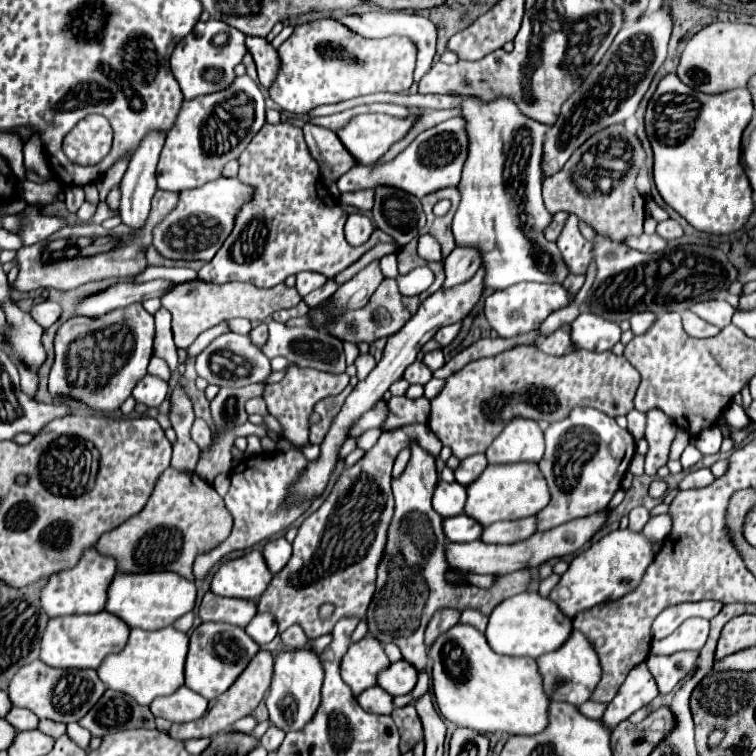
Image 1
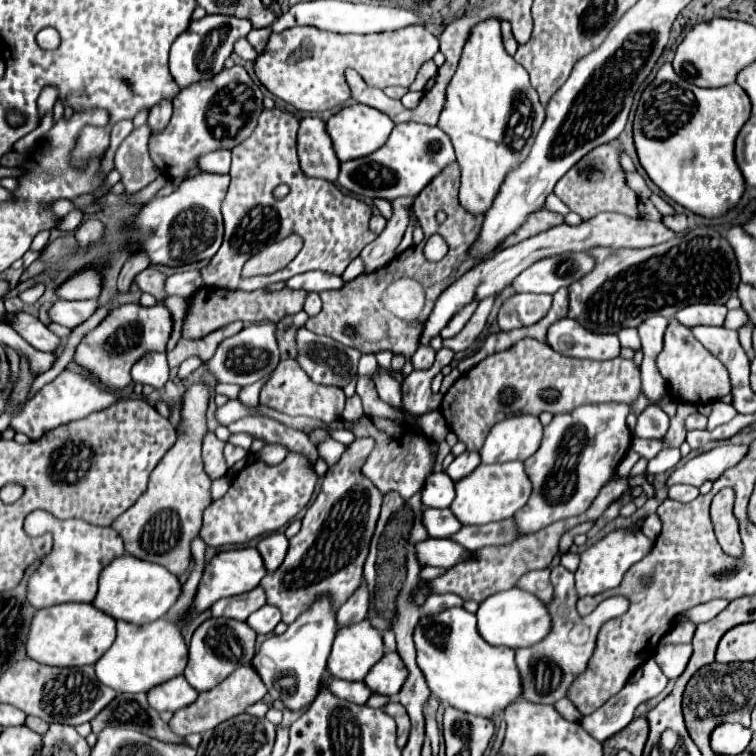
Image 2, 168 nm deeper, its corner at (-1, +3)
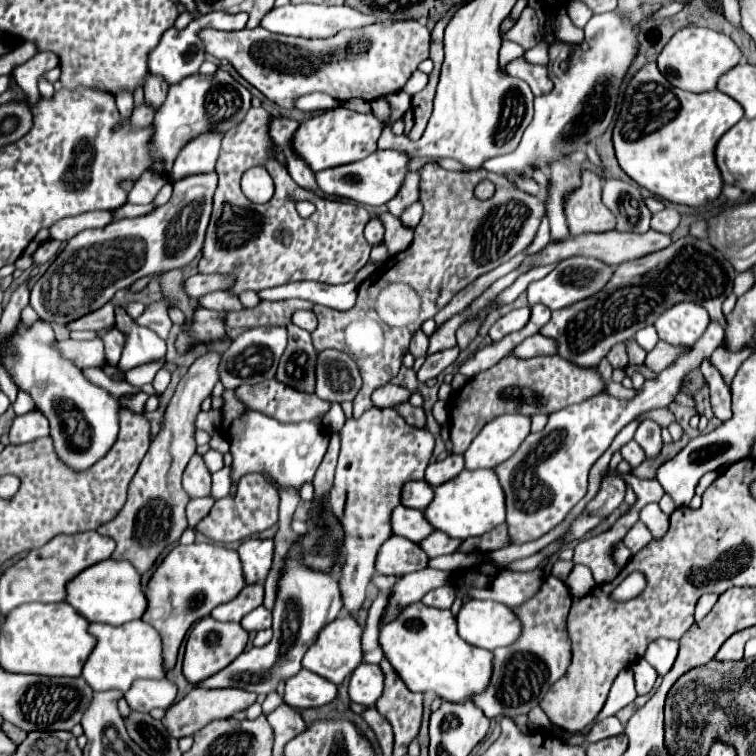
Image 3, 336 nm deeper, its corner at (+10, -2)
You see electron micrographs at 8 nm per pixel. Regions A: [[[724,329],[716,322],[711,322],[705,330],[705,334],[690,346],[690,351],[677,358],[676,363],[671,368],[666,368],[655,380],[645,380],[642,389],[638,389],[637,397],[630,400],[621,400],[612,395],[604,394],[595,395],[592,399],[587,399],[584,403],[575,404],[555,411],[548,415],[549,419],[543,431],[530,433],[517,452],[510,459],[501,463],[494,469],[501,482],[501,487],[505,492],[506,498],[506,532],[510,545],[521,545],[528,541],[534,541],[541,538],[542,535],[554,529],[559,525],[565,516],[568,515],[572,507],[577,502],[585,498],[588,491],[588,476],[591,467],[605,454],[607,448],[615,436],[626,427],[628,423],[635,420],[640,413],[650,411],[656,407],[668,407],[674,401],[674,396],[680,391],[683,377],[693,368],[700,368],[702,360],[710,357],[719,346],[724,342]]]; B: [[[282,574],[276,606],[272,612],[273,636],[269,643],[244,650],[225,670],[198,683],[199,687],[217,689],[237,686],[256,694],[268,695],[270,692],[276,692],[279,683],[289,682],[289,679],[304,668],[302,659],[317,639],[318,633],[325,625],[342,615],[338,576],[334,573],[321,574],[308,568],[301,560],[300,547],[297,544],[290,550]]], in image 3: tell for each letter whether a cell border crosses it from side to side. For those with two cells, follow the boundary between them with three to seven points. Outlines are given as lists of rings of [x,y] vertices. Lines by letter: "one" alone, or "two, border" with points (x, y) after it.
A: one
B: one

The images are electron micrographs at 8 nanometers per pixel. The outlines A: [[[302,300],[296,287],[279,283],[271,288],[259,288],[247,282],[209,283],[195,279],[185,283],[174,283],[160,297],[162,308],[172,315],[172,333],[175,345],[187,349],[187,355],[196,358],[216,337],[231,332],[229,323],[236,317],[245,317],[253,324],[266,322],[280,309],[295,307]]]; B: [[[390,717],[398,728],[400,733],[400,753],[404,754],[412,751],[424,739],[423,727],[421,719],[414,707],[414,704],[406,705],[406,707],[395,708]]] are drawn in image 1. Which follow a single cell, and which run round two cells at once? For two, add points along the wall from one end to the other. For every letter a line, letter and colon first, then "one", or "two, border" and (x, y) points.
A: two, border (226, 321), (223, 320), (203, 330), (187, 349)
B: one

